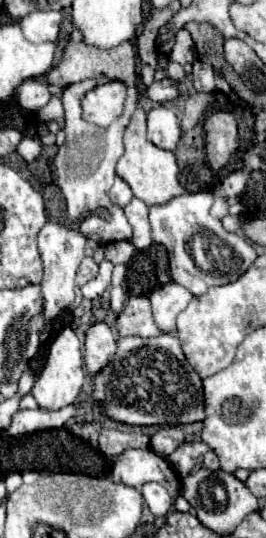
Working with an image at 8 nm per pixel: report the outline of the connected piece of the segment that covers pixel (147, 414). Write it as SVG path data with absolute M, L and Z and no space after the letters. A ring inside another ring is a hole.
M162 333L152 339L142 337L118 337L118 351L114 353L112 361L100 369L92 377L92 399L100 403L104 409L104 415L112 421L126 423L126 425L186 425L204 421L204 391L202 391L202 379L192 369L192 365L186 361L182 347L178 343L178 337L174 333Z

